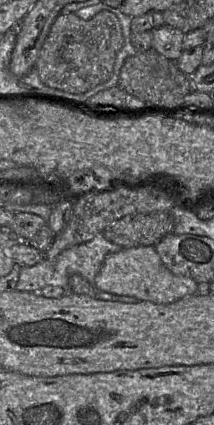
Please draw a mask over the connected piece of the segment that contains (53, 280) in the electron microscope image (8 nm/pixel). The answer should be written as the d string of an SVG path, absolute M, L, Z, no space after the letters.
M99 233L86 243L66 249L55 260L43 259L35 266L23 267L20 271L16 289L21 292L40 292L46 286L58 286L69 292L69 278L73 274L81 275L90 283L94 283L106 256L117 253L122 249L123 247L120 245L109 241L103 233Z

